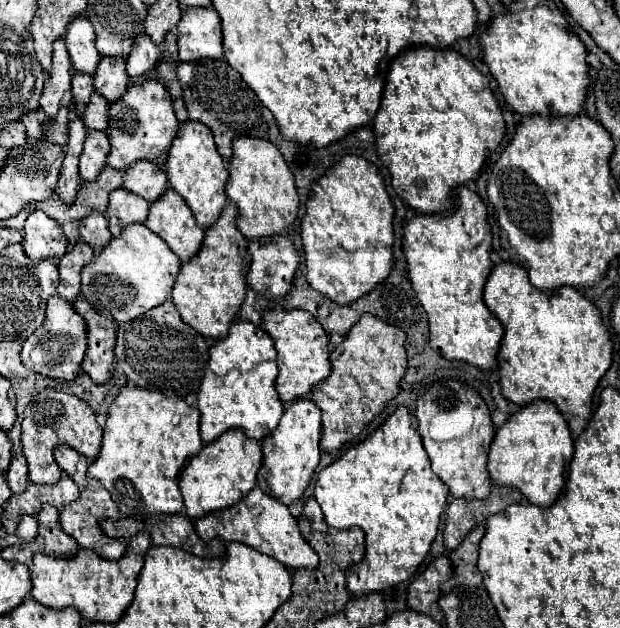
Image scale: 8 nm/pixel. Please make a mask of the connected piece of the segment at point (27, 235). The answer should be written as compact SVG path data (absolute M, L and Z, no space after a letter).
M36 210L26 220L22 246L26 256L38 264L48 258L64 256L68 250L68 240L56 220L46 216L42 210Z

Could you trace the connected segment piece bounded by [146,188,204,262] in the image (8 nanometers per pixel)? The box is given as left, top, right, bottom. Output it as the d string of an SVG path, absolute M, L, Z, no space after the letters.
M172 188L150 206L146 226L170 246L180 262L194 258L204 240L204 230L196 224L192 210Z

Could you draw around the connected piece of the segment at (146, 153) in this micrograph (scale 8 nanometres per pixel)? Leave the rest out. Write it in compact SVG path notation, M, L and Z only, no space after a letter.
M148 80L144 84L130 86L122 100L110 104L108 138L112 144L112 152L108 164L116 170L128 170L130 164L136 160L150 160L158 166L164 166L178 128L180 122L176 120L172 98L158 80Z

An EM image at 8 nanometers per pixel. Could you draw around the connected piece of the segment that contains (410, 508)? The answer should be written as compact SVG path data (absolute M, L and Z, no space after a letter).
M398 408L388 416L388 420L364 442L352 446L344 452L336 462L324 468L318 474L314 498L324 512L324 520L328 526L336 528L352 528L358 526L366 534L366 556L360 564L348 568L348 590L352 596L366 596L366 594L380 594L400 582L406 582L418 566L424 562L430 546L438 534L440 518L446 510L448 488L440 482L440 478L432 472L428 454L422 446L420 434L412 428L410 412L406 408Z

